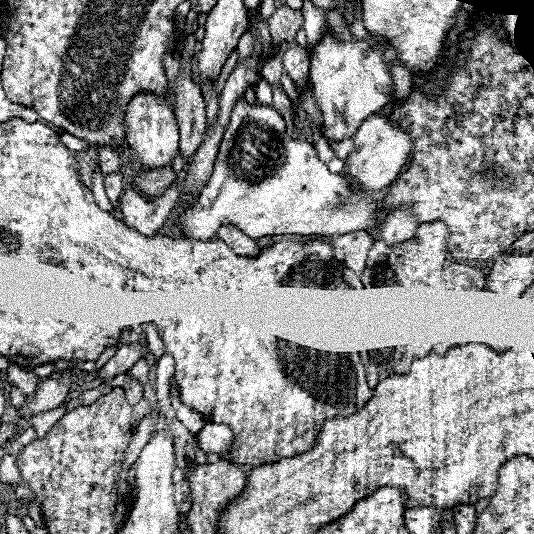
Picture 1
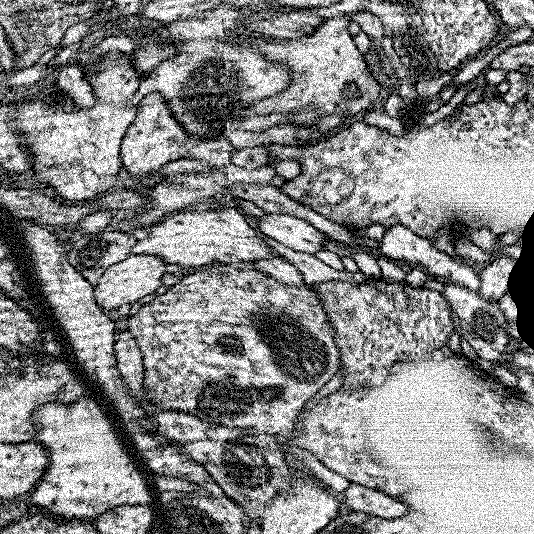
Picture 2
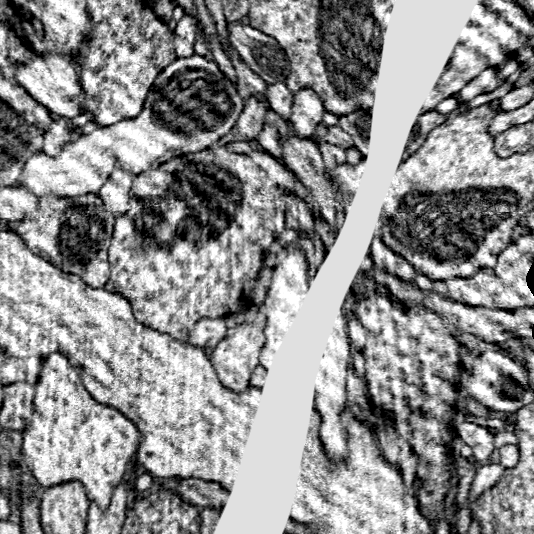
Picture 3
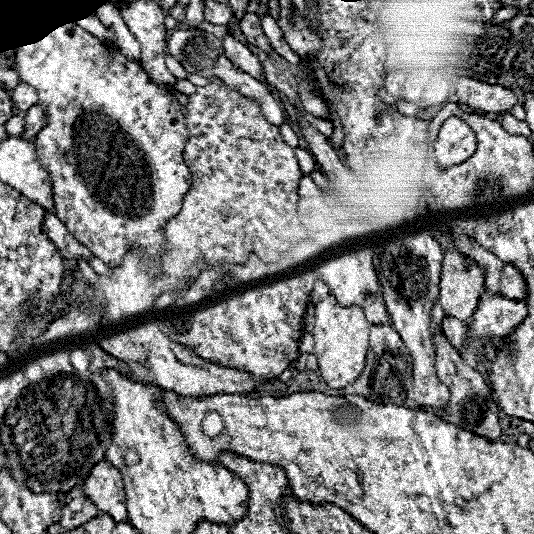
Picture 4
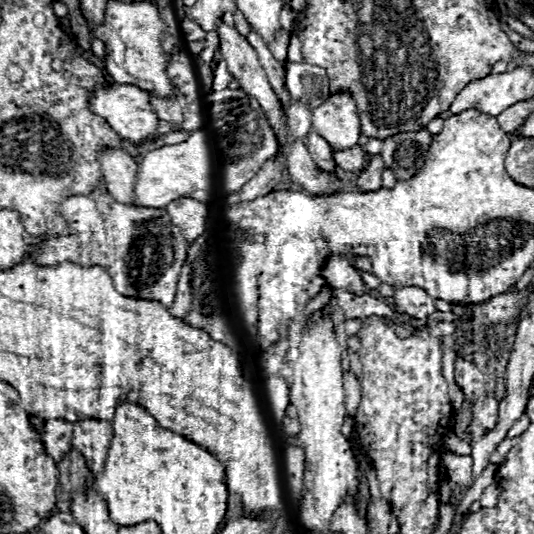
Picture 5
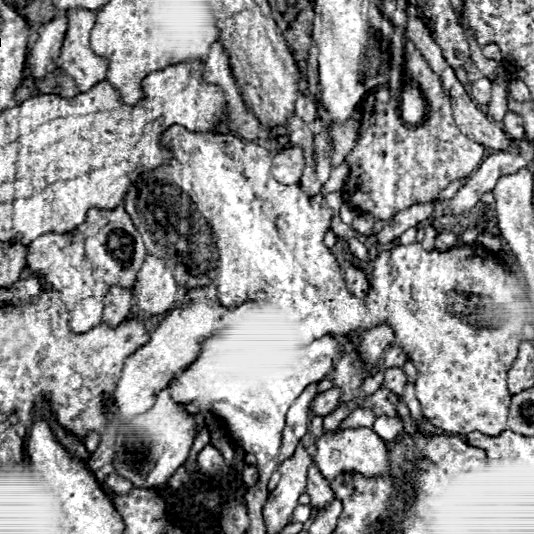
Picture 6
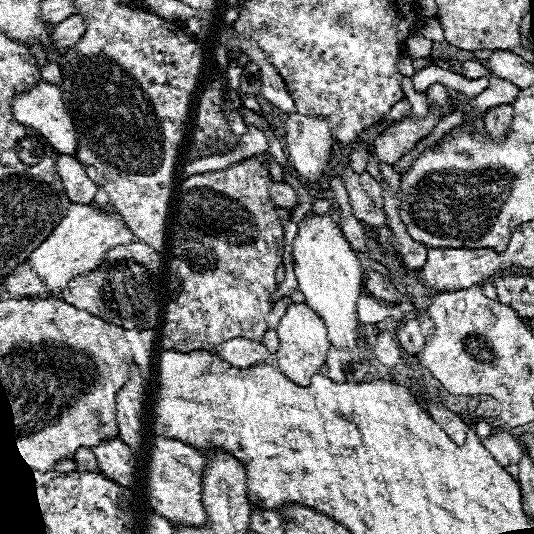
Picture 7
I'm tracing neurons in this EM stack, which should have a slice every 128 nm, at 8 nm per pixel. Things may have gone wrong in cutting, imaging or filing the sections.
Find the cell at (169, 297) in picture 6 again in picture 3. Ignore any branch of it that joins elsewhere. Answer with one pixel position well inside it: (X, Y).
(115, 193)

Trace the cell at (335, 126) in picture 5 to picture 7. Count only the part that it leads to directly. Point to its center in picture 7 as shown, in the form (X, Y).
(308, 138)

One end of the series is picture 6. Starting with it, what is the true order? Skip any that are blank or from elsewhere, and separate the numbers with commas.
6, 1, 5, 3, 7, 2, 4

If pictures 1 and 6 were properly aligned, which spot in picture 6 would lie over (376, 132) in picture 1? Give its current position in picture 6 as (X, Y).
(120, 421)

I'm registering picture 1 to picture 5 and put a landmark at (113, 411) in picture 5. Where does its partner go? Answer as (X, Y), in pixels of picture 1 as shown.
(411, 483)

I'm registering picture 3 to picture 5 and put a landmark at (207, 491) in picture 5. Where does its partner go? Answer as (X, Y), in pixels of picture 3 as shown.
(128, 456)

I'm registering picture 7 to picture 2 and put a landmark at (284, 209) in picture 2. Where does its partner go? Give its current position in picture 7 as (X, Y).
(333, 161)

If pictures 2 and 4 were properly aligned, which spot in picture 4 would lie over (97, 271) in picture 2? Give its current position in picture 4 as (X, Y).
(369, 383)

